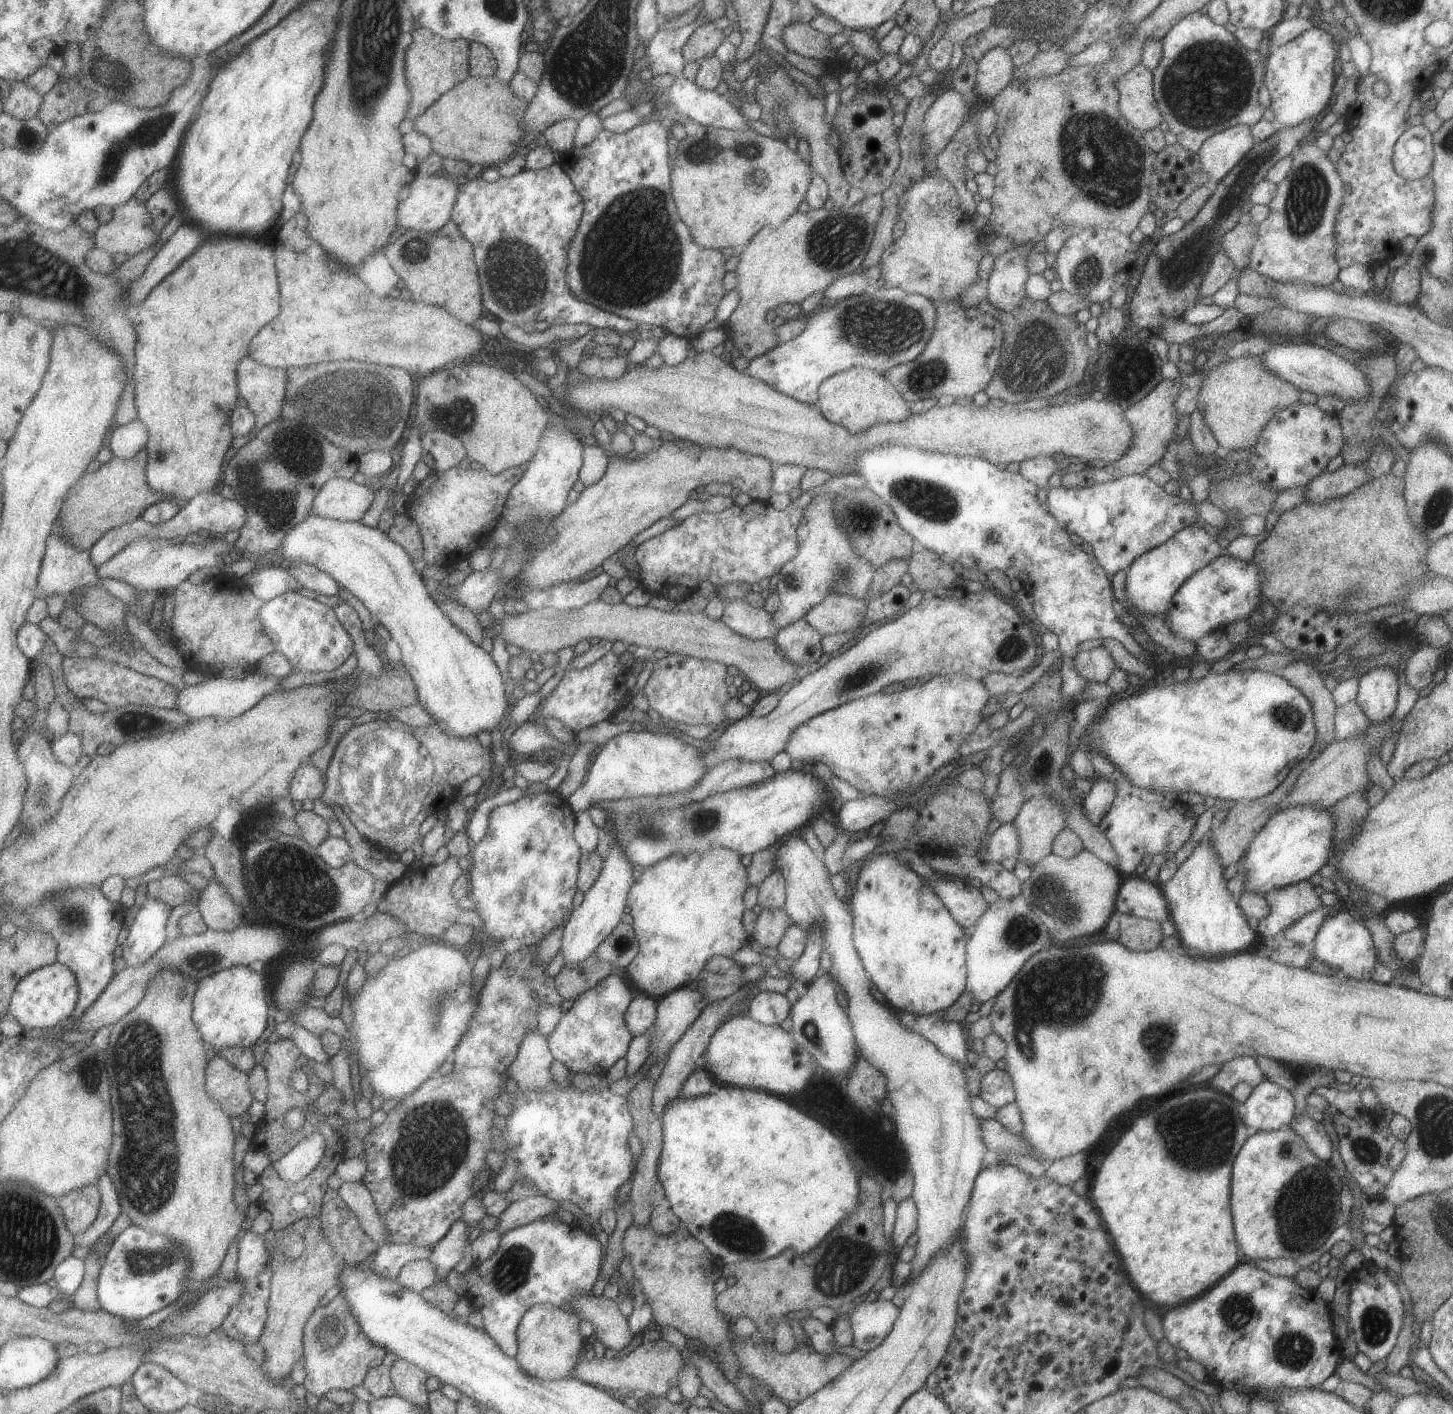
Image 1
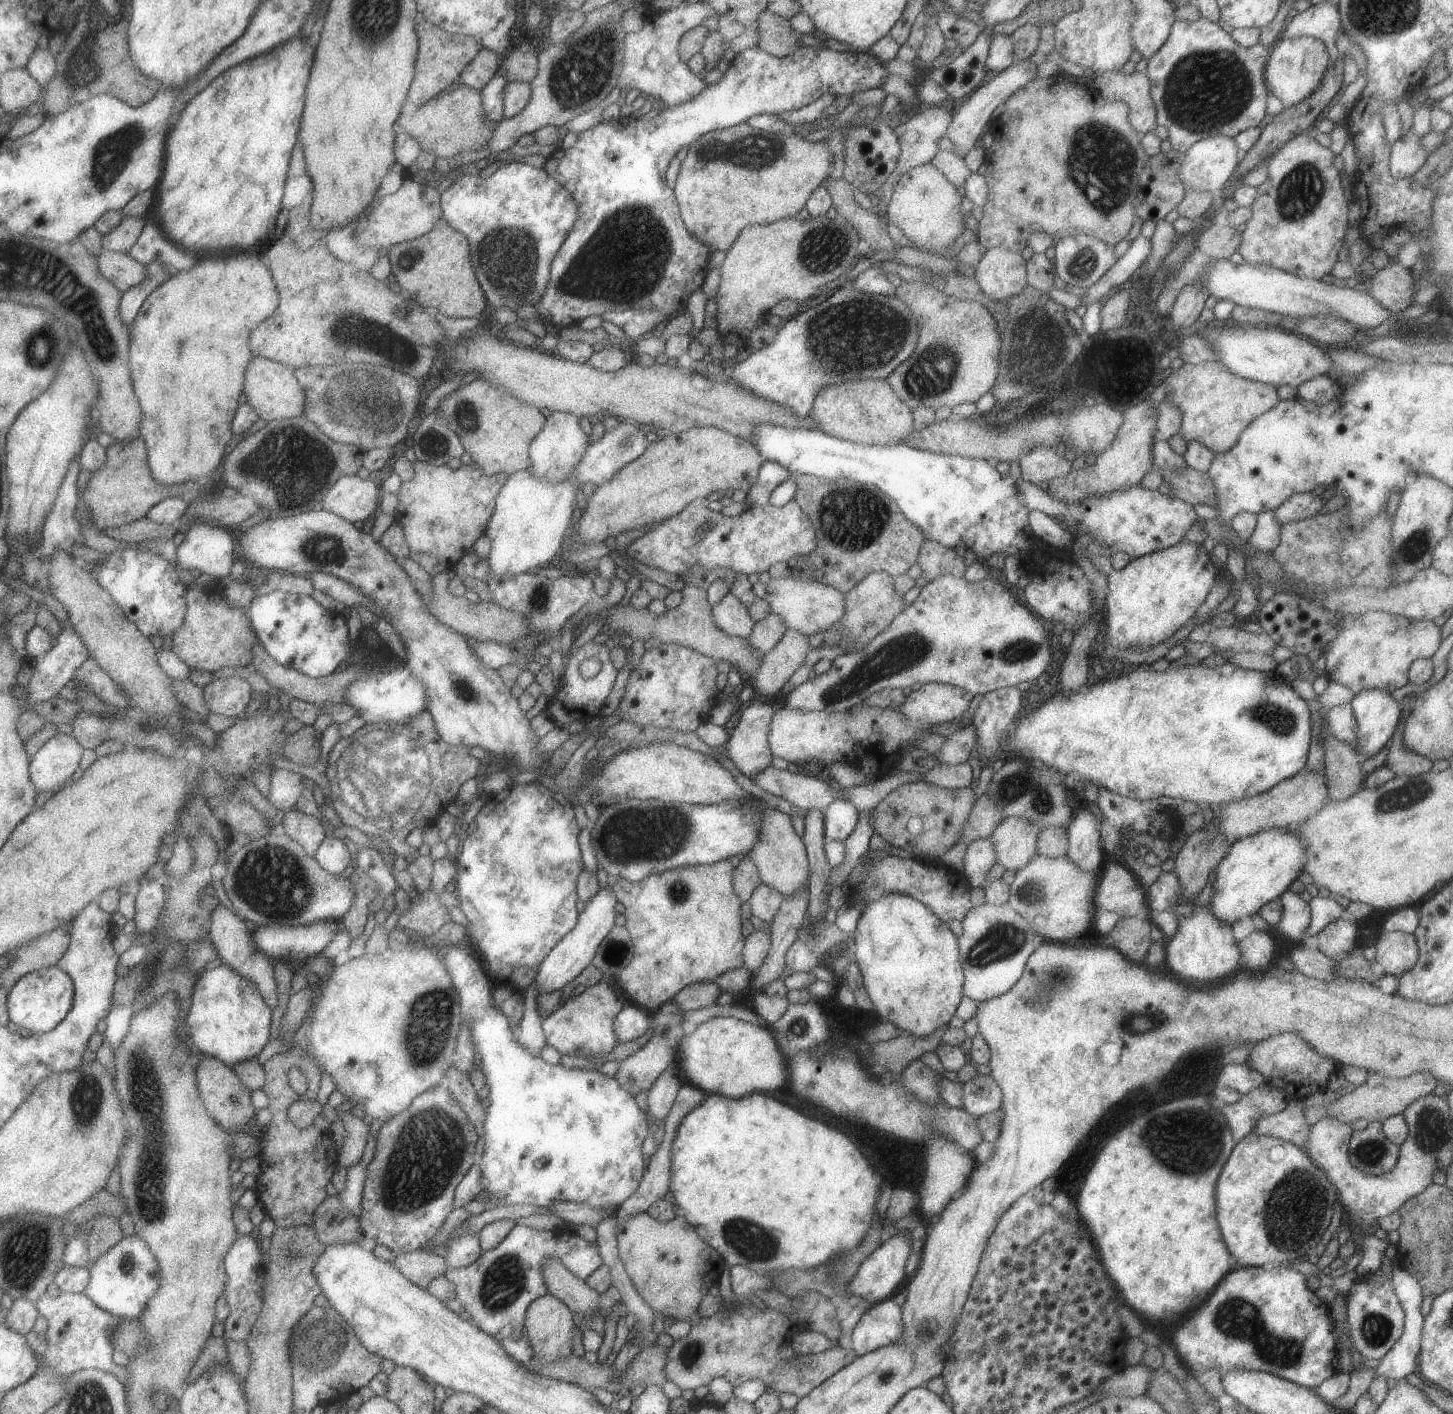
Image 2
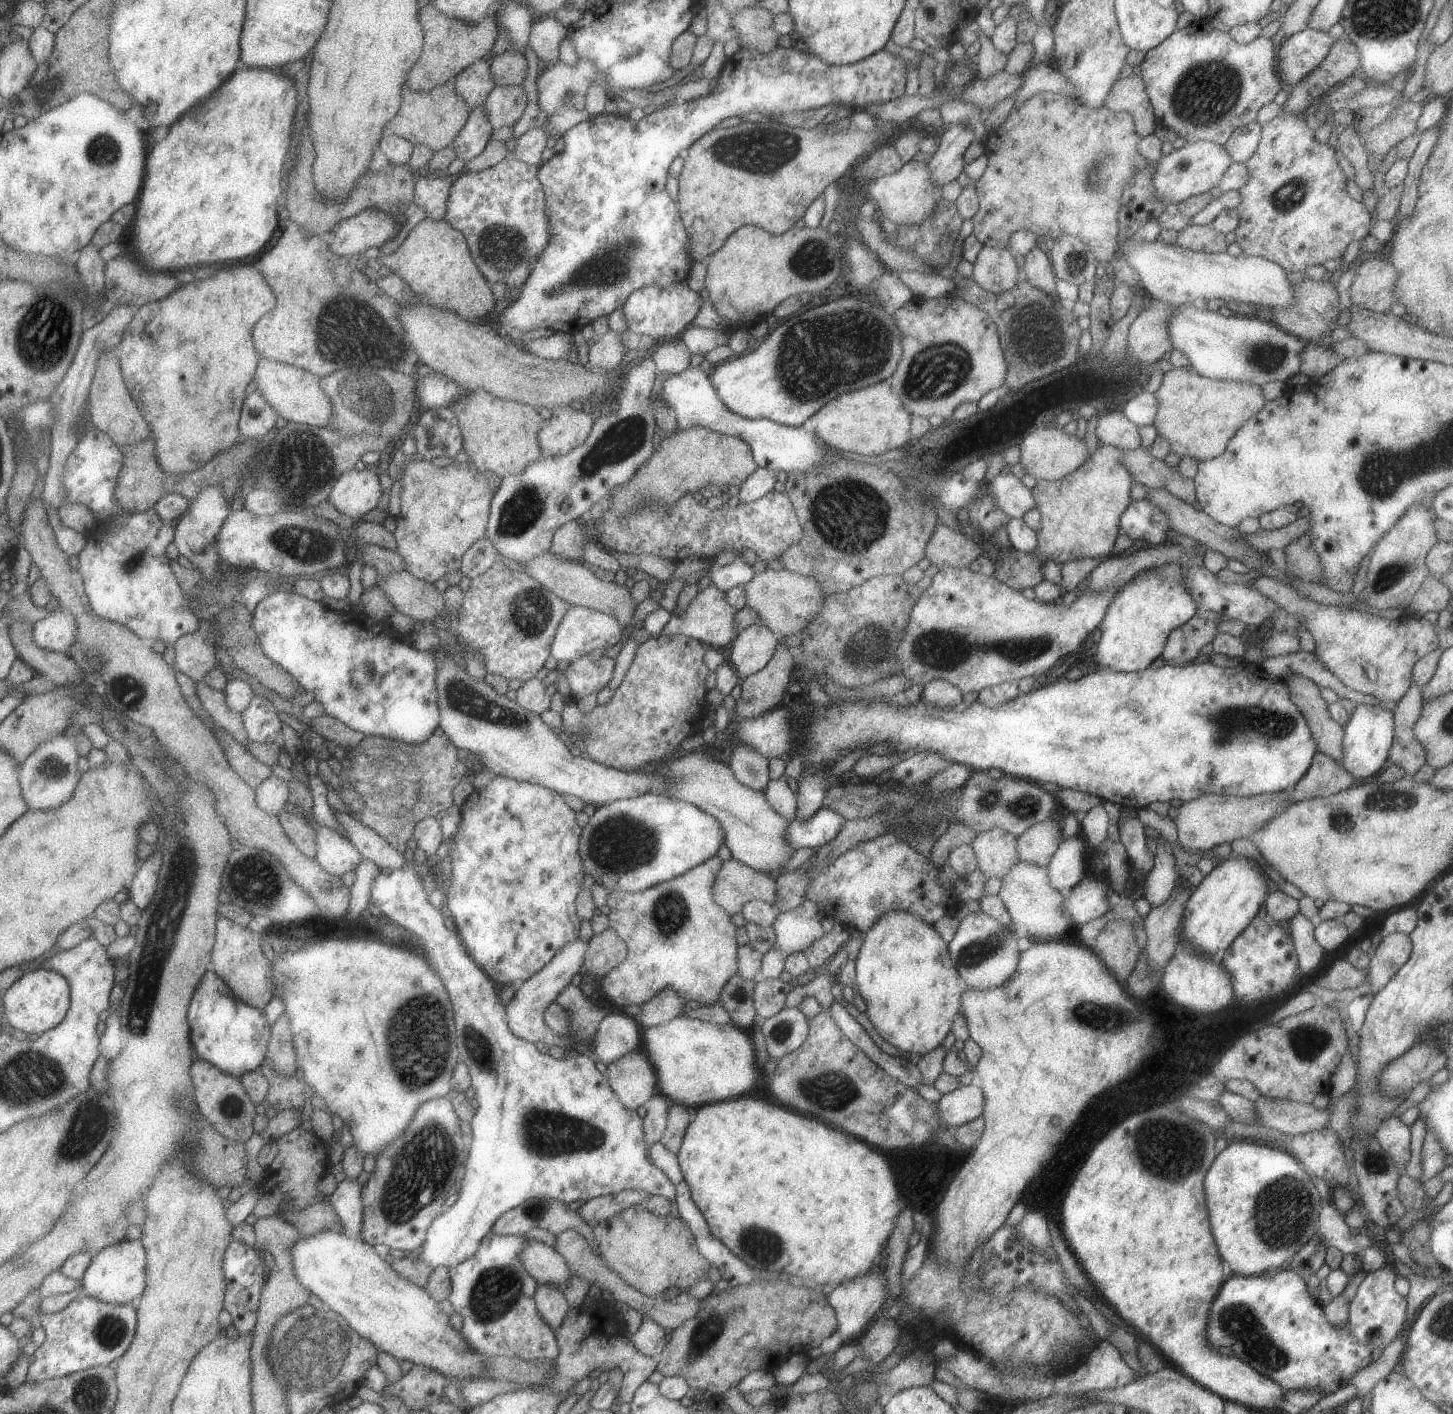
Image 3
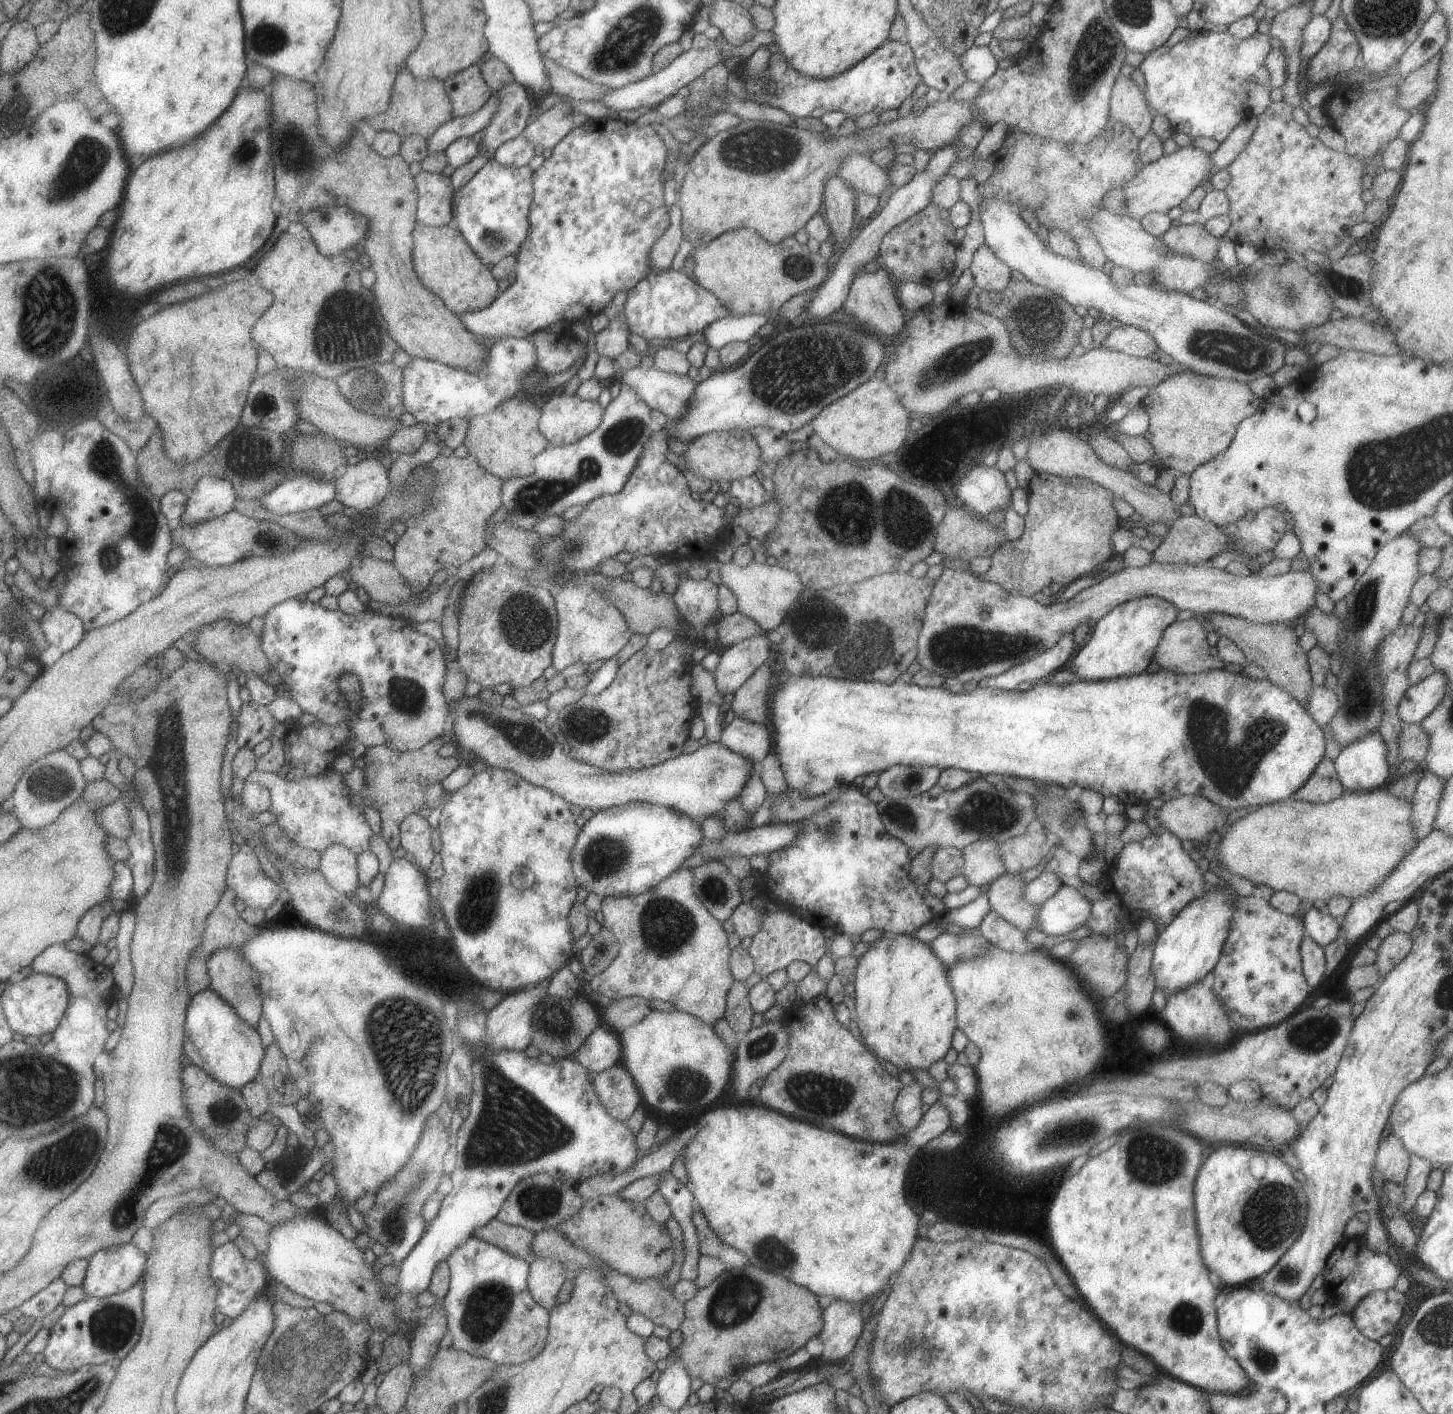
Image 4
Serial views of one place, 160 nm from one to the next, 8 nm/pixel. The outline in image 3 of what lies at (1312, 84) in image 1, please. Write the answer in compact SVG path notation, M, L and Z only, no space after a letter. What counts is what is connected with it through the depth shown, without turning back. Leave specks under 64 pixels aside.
M1305 28L1283 39L1276 48L1276 67L1281 83L1293 86L1307 76L1329 52L1333 40L1325 30Z

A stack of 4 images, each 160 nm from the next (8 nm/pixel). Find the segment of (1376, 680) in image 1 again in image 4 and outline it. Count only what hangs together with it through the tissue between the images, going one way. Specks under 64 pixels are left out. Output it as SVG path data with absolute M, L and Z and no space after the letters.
M1378 730L1353 740L1333 760L1337 780L1345 792L1371 792L1385 784L1391 771L1385 760L1387 746Z

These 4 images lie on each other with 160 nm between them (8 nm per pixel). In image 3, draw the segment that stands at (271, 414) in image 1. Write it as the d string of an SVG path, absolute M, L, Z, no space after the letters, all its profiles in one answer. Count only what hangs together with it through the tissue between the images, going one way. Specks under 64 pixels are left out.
M259 360L259 372L255 372L255 380L259 393L271 404L285 420L292 423L306 424L312 427L331 426L330 416L333 415L333 409L330 407L330 400L320 387L320 378L306 370L295 368L294 366L283 364L272 360Z

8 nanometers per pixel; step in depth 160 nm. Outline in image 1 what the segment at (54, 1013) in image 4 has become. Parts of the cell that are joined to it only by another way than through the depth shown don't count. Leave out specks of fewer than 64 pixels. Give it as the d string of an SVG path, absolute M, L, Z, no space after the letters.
M57 961L38 968L22 981L18 981L9 1012L25 1029L57 1027L73 1017L79 999L78 976L66 964Z

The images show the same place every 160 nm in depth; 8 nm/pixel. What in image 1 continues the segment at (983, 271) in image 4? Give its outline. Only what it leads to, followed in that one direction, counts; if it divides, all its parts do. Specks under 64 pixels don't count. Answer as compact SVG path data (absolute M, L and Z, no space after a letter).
M1032 243L1019 245L997 256L991 274L983 282L988 301L1000 311L1010 313L1023 304L1026 297L1024 284L1029 276L1026 269L1026 254L1031 247Z

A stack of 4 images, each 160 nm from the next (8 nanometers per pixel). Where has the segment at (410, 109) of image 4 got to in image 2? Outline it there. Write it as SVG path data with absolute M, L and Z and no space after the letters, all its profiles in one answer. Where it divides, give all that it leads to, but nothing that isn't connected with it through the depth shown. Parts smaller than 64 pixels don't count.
M455 81L436 97L417 107L410 116L399 115L395 123L419 143L421 151L430 152L436 157L446 159L463 151L485 149L488 148L488 140L492 137L496 124L487 120L480 100L480 90Z

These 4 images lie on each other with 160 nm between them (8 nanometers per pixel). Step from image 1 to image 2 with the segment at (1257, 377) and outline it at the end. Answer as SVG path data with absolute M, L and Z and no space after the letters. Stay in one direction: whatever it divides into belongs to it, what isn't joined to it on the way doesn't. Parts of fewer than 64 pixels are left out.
M1217 359L1196 365L1183 363L1180 368L1172 370L1163 386L1165 399L1168 403L1173 403L1182 416L1179 434L1186 442L1193 439L1207 445L1214 454L1227 452L1255 417L1273 408L1279 402L1275 386L1230 373Z

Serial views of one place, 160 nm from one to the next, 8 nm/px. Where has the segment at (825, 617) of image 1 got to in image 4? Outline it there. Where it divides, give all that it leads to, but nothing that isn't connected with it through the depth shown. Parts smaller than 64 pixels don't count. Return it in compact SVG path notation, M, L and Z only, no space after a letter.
M752 561L747 566L737 566L737 564L729 562L728 564L720 564L719 573L721 583L737 600L737 612L751 618L765 632L773 631L783 622L787 608L790 608L791 604L795 602L799 592L804 590L795 572L778 565L767 566L765 563L758 564Z

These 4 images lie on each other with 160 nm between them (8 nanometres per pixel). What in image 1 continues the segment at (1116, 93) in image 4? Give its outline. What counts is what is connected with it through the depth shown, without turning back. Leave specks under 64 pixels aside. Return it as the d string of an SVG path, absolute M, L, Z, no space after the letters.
M1141 63L1112 81L1118 92L1121 116L1141 132L1161 124L1162 116L1156 107L1152 71Z

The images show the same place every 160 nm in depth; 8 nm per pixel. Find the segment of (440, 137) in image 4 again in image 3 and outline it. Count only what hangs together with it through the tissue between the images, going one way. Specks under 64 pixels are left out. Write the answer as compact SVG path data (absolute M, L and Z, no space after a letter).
M494 85L482 102L492 129L513 126L527 108L527 94L521 85Z

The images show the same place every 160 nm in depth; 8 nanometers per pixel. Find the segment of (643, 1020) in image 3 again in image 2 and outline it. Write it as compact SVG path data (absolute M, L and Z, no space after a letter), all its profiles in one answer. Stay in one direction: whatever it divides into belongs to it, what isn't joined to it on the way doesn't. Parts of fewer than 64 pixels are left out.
M699 981L683 987L671 1001L682 1011L695 1010L715 1004L717 996L721 993L722 990L715 981Z

